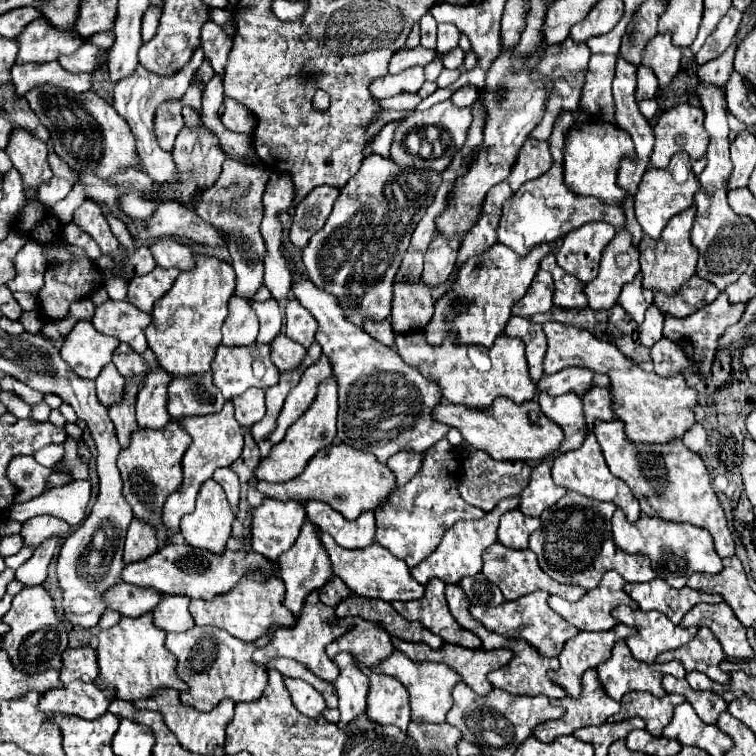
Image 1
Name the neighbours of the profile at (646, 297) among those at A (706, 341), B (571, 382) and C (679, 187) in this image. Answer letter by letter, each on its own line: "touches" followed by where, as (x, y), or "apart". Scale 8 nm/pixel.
A: apart
B: apart
C: apart

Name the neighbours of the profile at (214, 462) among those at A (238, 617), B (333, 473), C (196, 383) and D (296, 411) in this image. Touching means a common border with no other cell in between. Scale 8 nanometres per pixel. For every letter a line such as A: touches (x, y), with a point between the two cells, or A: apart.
A: apart
B: apart
C: touches (204, 415)
D: apart

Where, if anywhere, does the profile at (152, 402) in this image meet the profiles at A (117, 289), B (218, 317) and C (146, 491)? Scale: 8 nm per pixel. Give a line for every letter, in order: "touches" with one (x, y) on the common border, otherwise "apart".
A: apart
B: touches (166, 370)
C: touches (155, 428)

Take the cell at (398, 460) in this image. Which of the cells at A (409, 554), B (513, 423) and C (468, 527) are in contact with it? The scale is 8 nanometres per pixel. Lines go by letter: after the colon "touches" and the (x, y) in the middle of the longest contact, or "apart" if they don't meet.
A: touches (414, 475)
B: apart
C: apart

